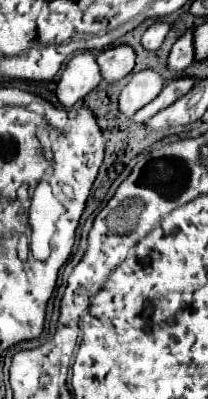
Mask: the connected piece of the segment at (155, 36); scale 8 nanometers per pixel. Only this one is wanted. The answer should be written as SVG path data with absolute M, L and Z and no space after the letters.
M154 23L154 25L142 35L142 45L144 45L144 49L148 49L148 51L160 49L160 45L162 45L162 41L164 41L164 37L166 37L168 31L170 31L170 25L168 25L168 23Z

